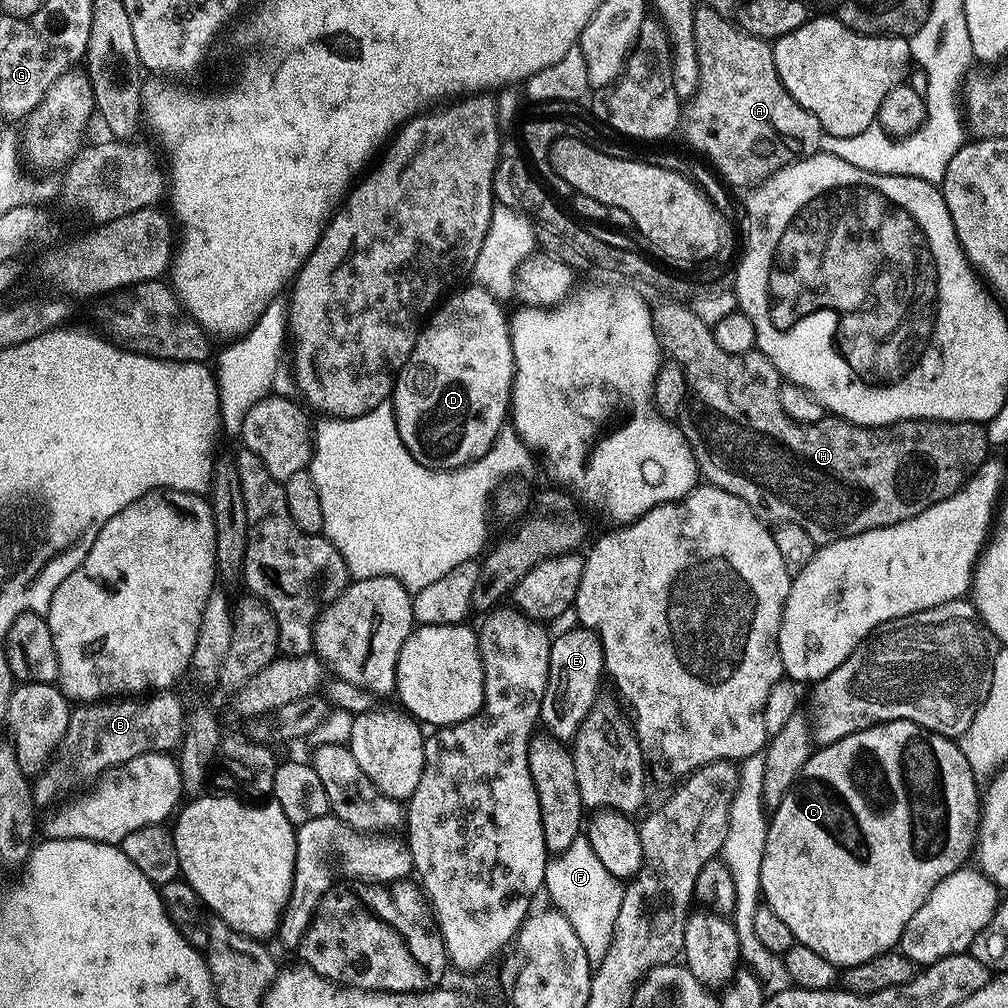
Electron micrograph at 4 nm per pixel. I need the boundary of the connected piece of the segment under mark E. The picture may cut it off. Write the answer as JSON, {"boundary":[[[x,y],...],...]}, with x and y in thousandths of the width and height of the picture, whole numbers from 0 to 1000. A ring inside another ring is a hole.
{"boundary":[[[572,621],[557,632],[547,633],[544,640],[544,672],[542,673],[542,685],[536,697],[535,717],[541,722],[543,729],[552,736],[565,736],[571,731],[573,720],[585,708],[585,704],[592,701],[591,686],[595,683],[595,671],[599,666],[599,646],[595,640],[595,633],[584,623]]]}

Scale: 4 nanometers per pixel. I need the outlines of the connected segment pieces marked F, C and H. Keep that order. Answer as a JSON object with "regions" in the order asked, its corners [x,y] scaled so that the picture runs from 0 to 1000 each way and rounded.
{"regions":[[[[579,827],[571,829],[560,845],[545,852],[540,864],[539,884],[544,887],[545,896],[559,907],[576,931],[607,929],[613,904],[616,903],[619,882],[618,874],[609,871],[601,863]]],[[[884,714],[878,718],[868,718],[859,724],[851,724],[847,728],[843,728],[839,732],[835,732],[826,738],[819,738],[811,741],[803,750],[802,755],[798,758],[798,765],[790,771],[786,782],[776,792],[774,799],[765,807],[762,814],[762,826],[760,827],[760,839],[758,840],[758,850],[756,851],[756,863],[754,864],[754,883],[756,893],[761,900],[768,903],[768,907],[772,907],[772,911],[776,911],[776,915],[780,915],[780,919],[784,919],[784,927],[787,934],[796,938],[800,938],[804,942],[808,942],[808,946],[815,946],[815,950],[819,950],[821,956],[828,956],[830,961],[840,962],[851,958],[855,954],[863,954],[863,950],[867,950],[876,944],[886,943],[893,936],[893,928],[895,923],[899,923],[899,915],[903,915],[903,911],[907,911],[907,907],[911,907],[911,899],[915,899],[915,895],[919,895],[919,891],[923,887],[923,883],[927,883],[927,879],[931,879],[931,875],[935,875],[935,871],[938,871],[942,867],[946,867],[957,856],[956,853],[961,852],[962,836],[966,827],[966,813],[970,808],[970,786],[968,790],[968,774],[964,761],[958,756],[958,752],[954,748],[951,737],[947,733],[931,730],[927,726],[921,726],[918,722],[912,722],[907,716],[902,714]]],[[[659,300],[646,311],[646,324],[651,328],[651,340],[655,343],[655,348],[666,360],[672,362],[679,372],[679,380],[682,383],[689,383],[690,389],[698,393],[698,397],[703,397],[705,401],[710,401],[718,413],[726,413],[726,452],[691,452],[689,454],[691,469],[695,475],[702,480],[721,489],[728,490],[729,493],[736,494],[738,498],[758,519],[773,522],[776,520],[792,521],[798,526],[805,536],[812,542],[825,540],[836,533],[843,533],[847,529],[857,529],[863,525],[873,525],[895,518],[899,514],[907,514],[907,510],[915,510],[927,498],[938,494],[949,487],[953,480],[976,459],[981,451],[982,441],[977,426],[973,422],[963,419],[950,419],[949,421],[939,421],[938,417],[900,417],[890,421],[881,421],[877,425],[856,425],[850,421],[843,421],[832,415],[818,415],[810,421],[789,421],[782,412],[774,406],[774,400],[770,398],[772,388],[772,370],[770,364],[758,354],[752,347],[741,349],[740,351],[720,351],[716,343],[706,334],[706,327],[703,321],[696,319],[692,312],[688,312],[686,305],[679,300]]]]}

